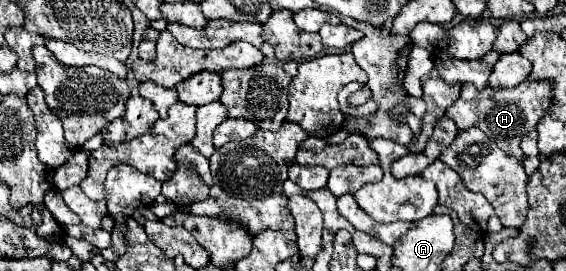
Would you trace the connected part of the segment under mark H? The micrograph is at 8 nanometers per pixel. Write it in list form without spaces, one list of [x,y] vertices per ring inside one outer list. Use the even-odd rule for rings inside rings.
[[[526,79],[524,83],[516,85],[516,87],[500,87],[500,89],[492,89],[492,87],[484,87],[482,91],[478,91],[474,85],[464,83],[460,97],[456,99],[454,105],[448,107],[446,115],[450,119],[456,121],[458,129],[468,129],[468,127],[478,127],[482,129],[492,141],[496,141],[496,145],[502,151],[508,151],[508,155],[516,155],[518,159],[524,159],[522,151],[520,151],[520,139],[536,127],[536,123],[542,119],[542,115],[546,115],[548,107],[550,107],[550,99],[548,97],[548,87],[550,83],[536,83]]]

